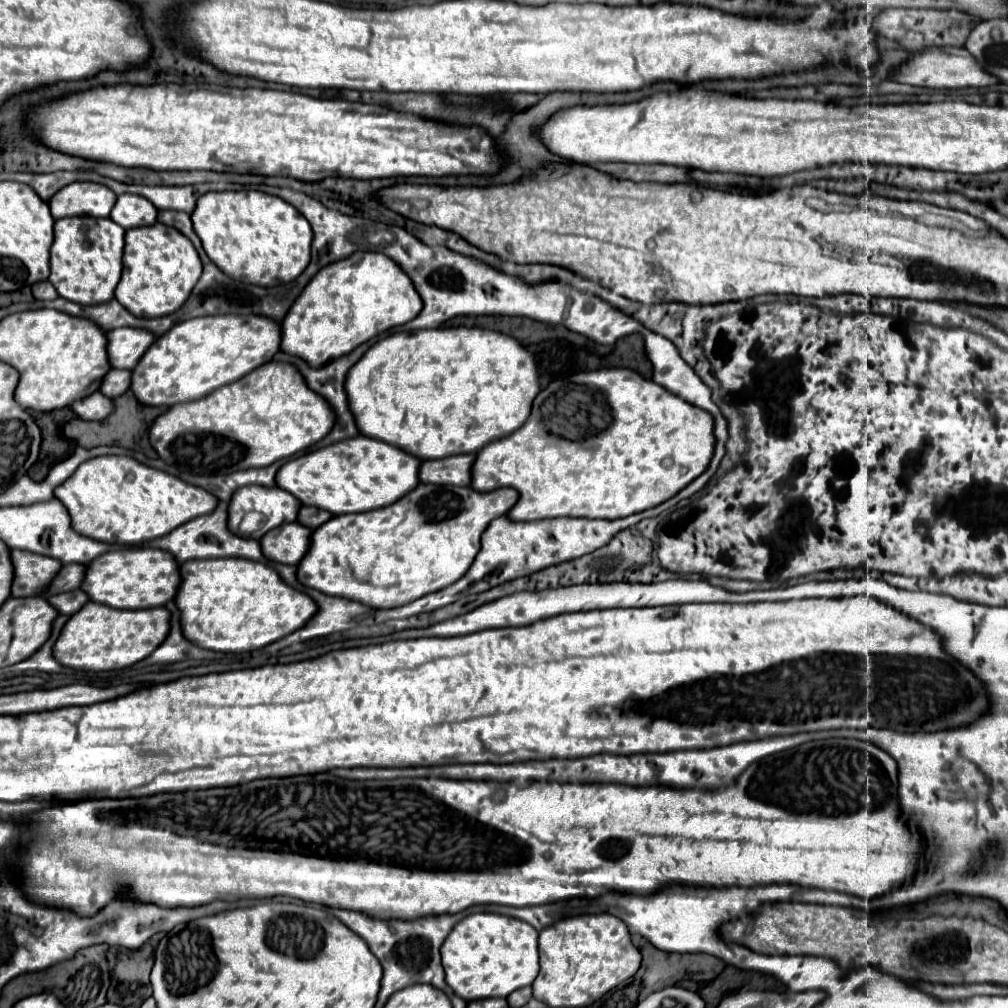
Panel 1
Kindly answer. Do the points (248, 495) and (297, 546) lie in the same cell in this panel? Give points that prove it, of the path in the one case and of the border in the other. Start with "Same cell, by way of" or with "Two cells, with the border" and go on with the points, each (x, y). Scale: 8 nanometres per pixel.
Two cells, with the border (259, 541), (265, 534), (267, 534), (267, 532), (270, 532), (271, 530), (278, 528), (279, 526), (281, 526), (281, 524), (297, 521)

